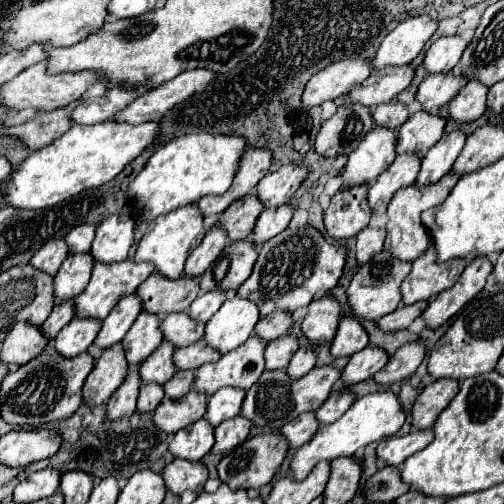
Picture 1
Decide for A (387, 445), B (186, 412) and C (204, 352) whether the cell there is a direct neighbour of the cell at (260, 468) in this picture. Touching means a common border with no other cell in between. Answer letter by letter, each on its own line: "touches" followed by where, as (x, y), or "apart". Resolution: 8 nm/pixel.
A: apart
B: apart
C: apart

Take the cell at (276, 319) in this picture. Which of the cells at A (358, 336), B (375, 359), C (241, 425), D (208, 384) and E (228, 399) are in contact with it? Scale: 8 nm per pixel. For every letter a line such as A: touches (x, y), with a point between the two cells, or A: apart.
A: apart
B: apart
C: apart
D: touches (260, 337)
E: apart

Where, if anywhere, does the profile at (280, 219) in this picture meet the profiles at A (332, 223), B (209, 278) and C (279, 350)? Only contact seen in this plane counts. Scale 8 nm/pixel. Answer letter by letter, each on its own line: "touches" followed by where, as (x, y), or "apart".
A: apart
B: touches (253, 242)
C: apart

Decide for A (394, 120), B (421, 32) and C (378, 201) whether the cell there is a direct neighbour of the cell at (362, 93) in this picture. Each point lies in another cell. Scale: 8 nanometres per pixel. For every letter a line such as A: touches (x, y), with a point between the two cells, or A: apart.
A: touches (384, 102)
B: touches (391, 65)
C: apart

